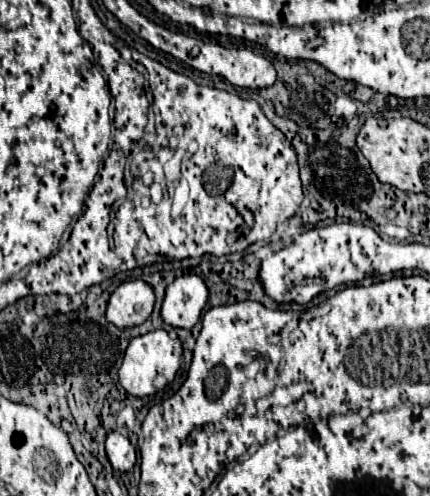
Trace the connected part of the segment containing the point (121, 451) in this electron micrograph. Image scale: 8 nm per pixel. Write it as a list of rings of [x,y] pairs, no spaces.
[[[119,430],[109,432],[105,448],[107,448],[109,462],[117,472],[129,472],[133,468],[133,464],[135,464],[135,448],[131,446],[129,438],[123,432],[119,432]]]

